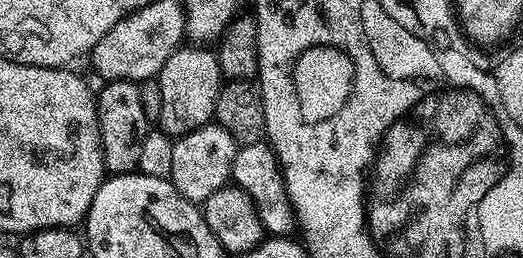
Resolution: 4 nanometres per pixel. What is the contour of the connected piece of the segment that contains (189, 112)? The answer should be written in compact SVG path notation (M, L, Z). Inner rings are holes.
M188 45L180 46L178 51L169 57L169 61L165 61L165 65L160 69L157 76L162 96L162 106L160 119L157 122L158 126L166 135L178 137L189 133L193 129L205 126L206 123L212 122L215 117L215 99L219 95L221 80L223 74L219 68L219 57L214 50L208 49L203 45Z

